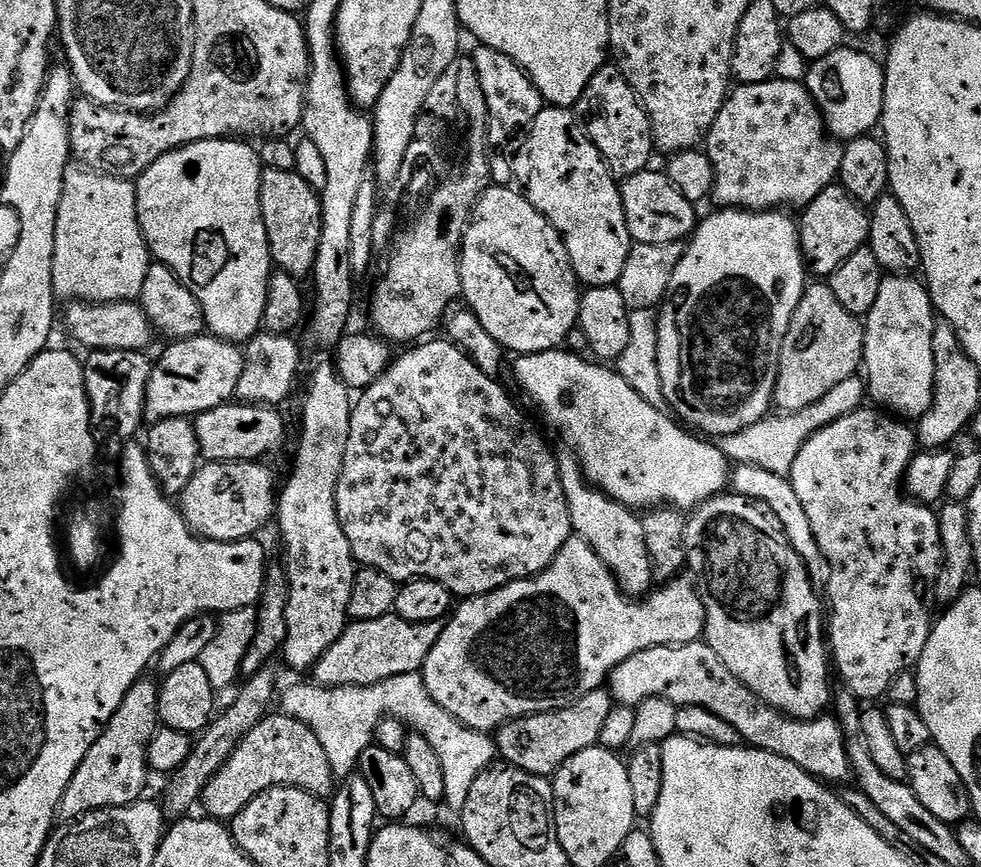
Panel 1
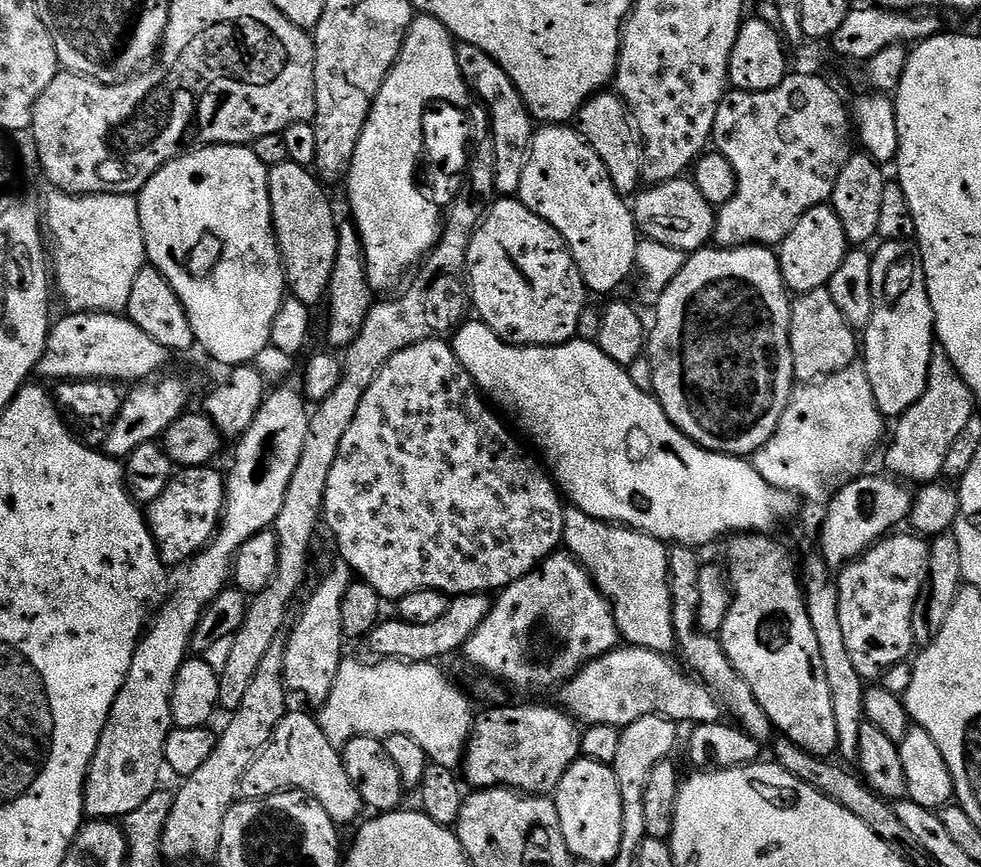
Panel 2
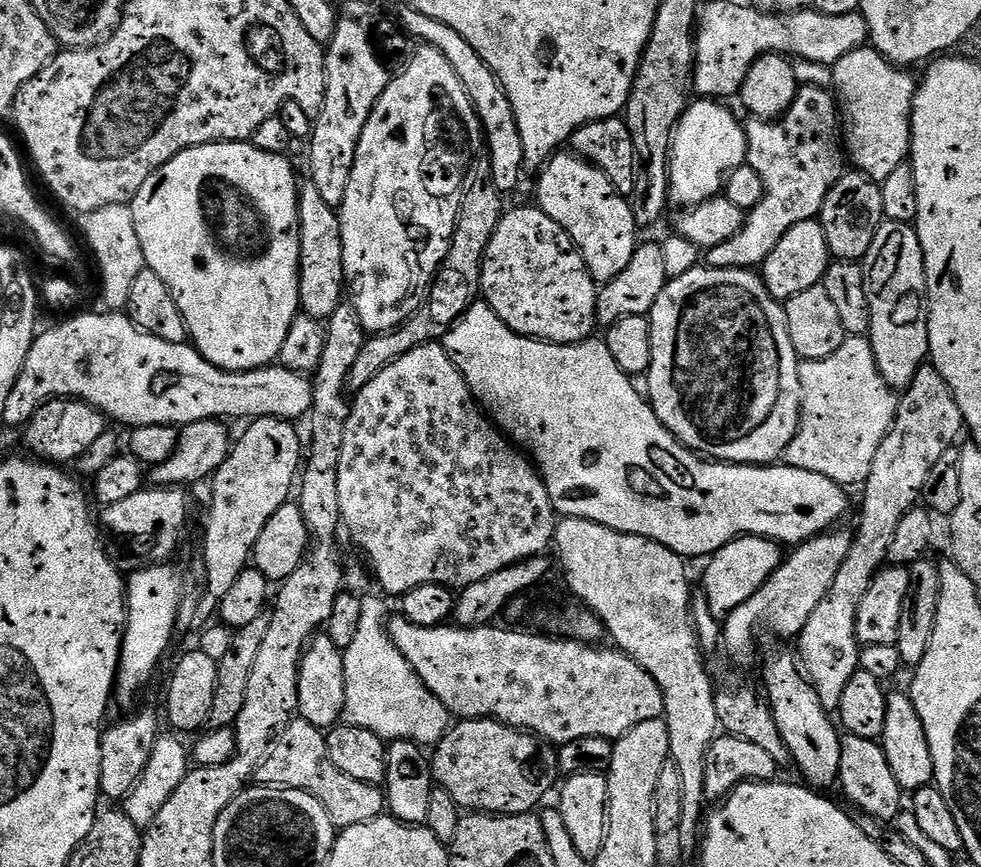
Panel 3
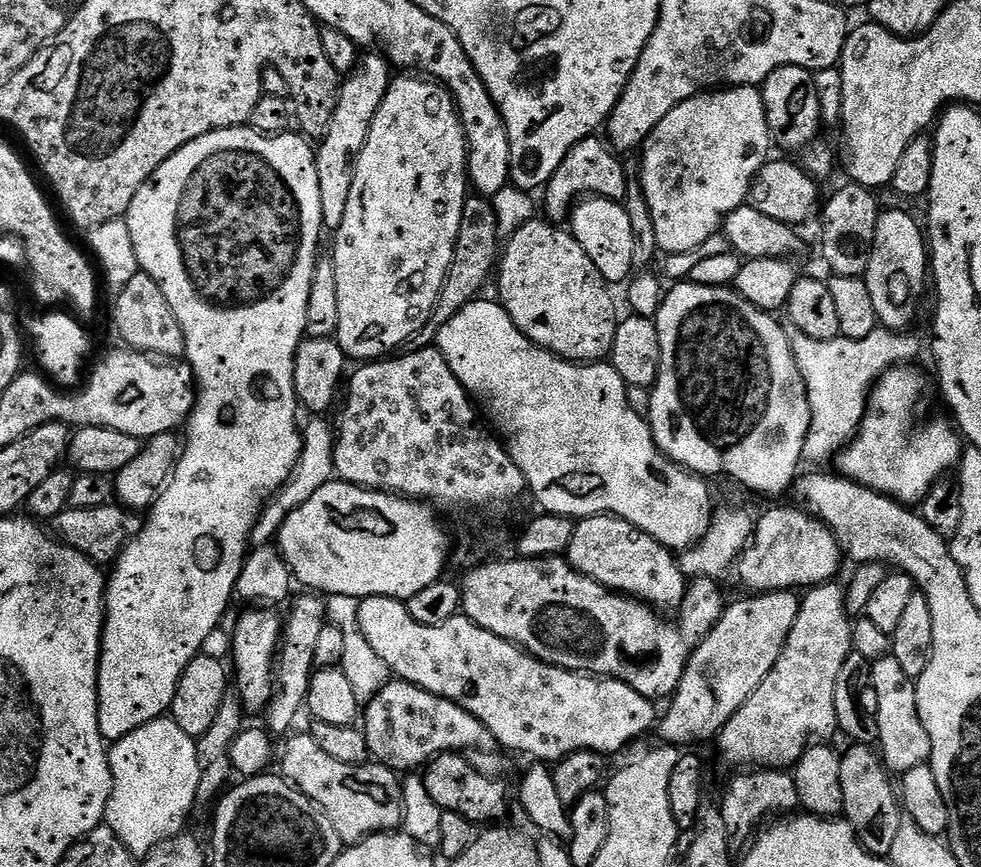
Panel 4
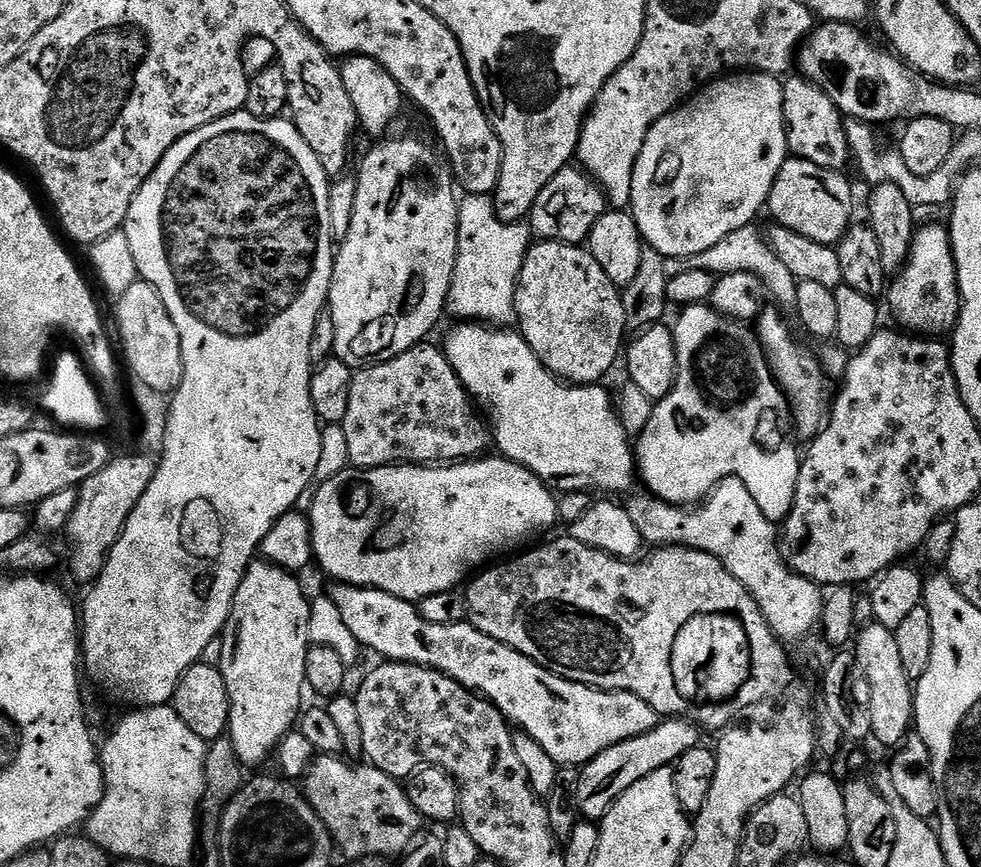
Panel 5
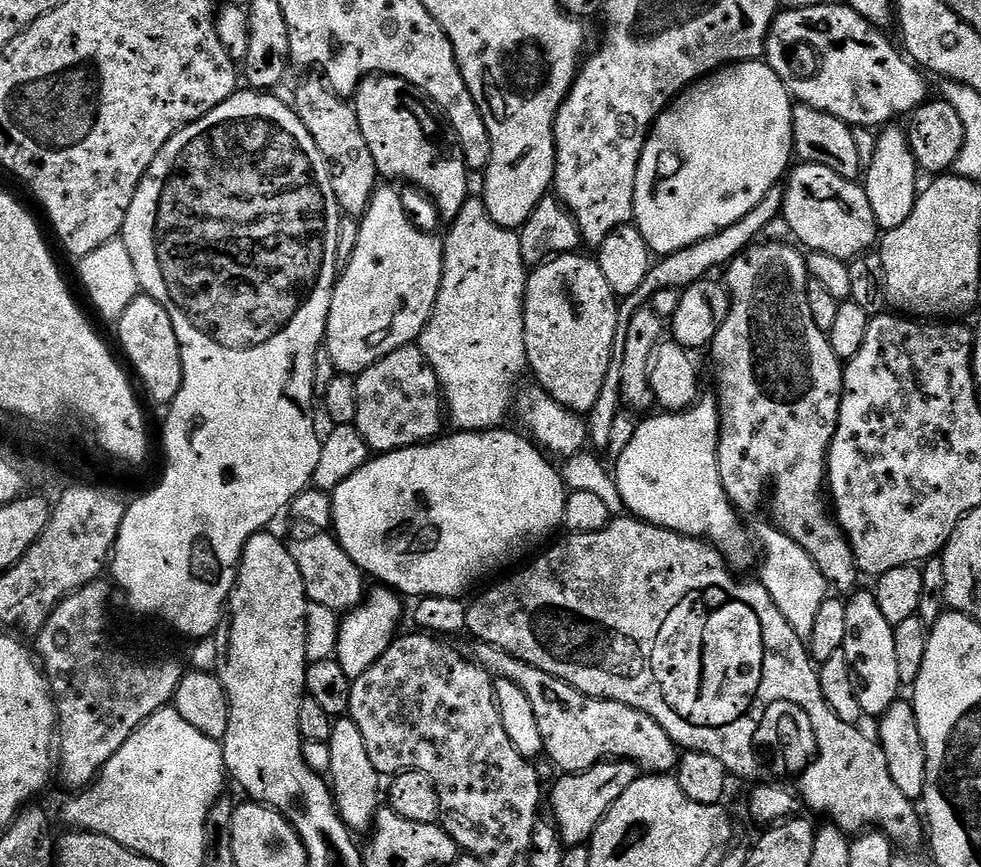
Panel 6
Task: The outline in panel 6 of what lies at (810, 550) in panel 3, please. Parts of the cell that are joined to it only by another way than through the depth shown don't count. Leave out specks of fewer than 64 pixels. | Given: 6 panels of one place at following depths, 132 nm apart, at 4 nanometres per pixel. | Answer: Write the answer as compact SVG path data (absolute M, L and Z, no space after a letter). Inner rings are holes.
M605 760L585 772L561 775L561 780L552 788L550 814L556 819L565 845L587 845L596 833L596 827L604 820L604 815L611 810L614 802L618 802L618 798L622 798L622 794L626 794L637 775L638 769L630 760Z

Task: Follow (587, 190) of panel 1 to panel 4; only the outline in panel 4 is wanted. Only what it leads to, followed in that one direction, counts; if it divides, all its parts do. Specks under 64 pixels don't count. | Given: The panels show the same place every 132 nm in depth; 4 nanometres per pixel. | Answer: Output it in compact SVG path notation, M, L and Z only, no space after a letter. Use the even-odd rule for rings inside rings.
M600 196L581 199L571 209L570 231L582 250L590 254L590 262L598 266L598 274L602 274L609 285L615 286L625 279L624 284L633 275L634 233L630 231L630 218L626 215L623 203L603 200Z

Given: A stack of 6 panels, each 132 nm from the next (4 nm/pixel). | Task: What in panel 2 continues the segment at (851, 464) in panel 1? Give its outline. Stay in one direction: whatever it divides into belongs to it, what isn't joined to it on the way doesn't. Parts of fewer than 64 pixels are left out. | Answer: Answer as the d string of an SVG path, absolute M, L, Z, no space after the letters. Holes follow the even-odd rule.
M900 534L885 536L883 540L873 544L863 556L845 564L834 580L835 588L839 592L838 620L841 622L847 653L850 654L854 669L868 682L879 681L887 668L905 663L914 652L912 619L916 600L920 597L920 591L926 587L929 541L919 534L896 535Z

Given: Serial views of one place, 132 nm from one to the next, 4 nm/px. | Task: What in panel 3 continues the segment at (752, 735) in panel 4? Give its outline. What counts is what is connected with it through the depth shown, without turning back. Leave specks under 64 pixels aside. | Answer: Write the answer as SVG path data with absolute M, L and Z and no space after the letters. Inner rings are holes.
M931 362L924 363L918 374L914 374L910 386L903 389L894 426L882 446L878 446L874 466L862 485L864 513L860 516L860 529L855 529L850 554L846 562L842 562L834 586L830 586L826 598L818 602L818 610L810 614L810 622L806 622L798 637L799 659L806 665L811 683L820 693L822 706L830 714L839 709L846 682L850 682L860 667L862 645L856 639L856 619L860 617L860 603L866 590L870 590L874 578L885 567L890 538L894 538L898 522L902 522L911 508L917 507L931 468L949 455L948 447L959 438L960 428L962 432L964 427L962 410L958 410L946 378L938 374Z

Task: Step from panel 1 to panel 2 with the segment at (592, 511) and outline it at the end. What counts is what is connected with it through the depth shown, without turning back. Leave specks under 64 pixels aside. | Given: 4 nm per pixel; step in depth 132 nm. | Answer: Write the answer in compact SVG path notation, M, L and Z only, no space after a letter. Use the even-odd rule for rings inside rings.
M568 506L564 509L563 547L588 571L593 584L600 590L612 606L612 616L616 620L616 628L621 637L633 648L645 648L665 654L677 651L674 622L672 621L672 595L668 581L669 545L663 540L656 540L644 532L634 528L599 520L582 509Z

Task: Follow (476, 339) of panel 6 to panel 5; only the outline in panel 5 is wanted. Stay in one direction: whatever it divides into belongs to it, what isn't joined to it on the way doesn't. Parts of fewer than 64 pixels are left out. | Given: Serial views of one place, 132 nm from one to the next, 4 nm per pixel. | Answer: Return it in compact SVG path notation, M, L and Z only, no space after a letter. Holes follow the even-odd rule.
M465 195L459 201L458 254L446 305L460 322L483 322L489 326L508 326L516 320L516 283L524 256L533 239L527 223L507 224L498 218L491 195Z

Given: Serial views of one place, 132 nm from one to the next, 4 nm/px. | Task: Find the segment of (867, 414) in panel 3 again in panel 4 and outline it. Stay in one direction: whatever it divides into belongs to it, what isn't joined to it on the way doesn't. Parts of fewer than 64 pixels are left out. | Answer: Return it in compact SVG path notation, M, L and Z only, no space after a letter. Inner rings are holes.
M878 326L866 338L851 340L839 335L833 340L819 340L818 338L806 338L802 330L794 327L787 329L790 350L794 354L794 362L804 379L804 385L808 391L808 401L812 411L810 430L806 434L804 443L804 460L813 460L816 466L820 466L823 460L835 457L842 449L848 447L848 443L855 438L860 430L860 423L864 417L864 411L868 408L868 393L872 391L872 385L884 375L890 368L895 368L905 362L915 361L915 356L920 352L920 344L912 334L901 334L899 331Z

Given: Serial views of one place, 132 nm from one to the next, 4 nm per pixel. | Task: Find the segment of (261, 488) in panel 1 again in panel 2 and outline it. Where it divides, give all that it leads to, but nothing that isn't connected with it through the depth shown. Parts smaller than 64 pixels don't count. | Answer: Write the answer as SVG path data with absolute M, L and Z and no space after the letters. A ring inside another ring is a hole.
M216 466L179 469L166 490L162 490L162 494L158 494L158 498L154 498L154 502L146 508L148 529L156 539L160 561L166 566L187 565L216 535L220 522L224 519L227 499L226 476L223 471L219 472Z

